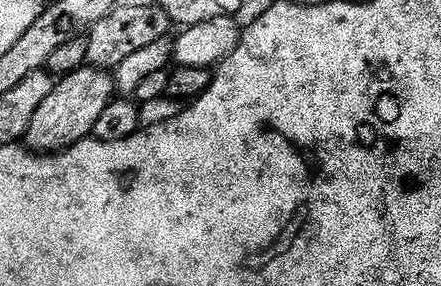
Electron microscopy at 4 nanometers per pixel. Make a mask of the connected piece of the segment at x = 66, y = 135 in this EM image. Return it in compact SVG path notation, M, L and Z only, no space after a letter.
M84 65L81 69L62 76L49 97L45 97L41 105L37 105L37 113L33 113L33 121L29 121L25 136L26 146L36 153L58 153L77 145L92 134L101 113L116 95L117 88L112 72L102 67Z

